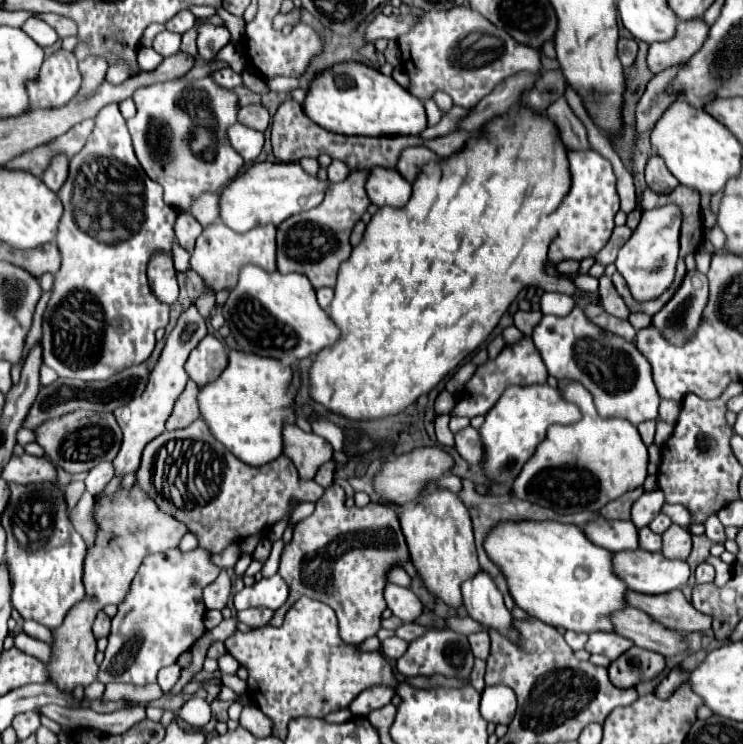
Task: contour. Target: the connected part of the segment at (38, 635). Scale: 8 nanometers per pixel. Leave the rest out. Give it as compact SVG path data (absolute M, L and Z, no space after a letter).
M27 619L27 621L23 623L23 629L25 629L25 633L27 633L29 637L35 637L35 639L39 639L39 641L51 643L51 631L49 631L47 627L43 627L41 623Z

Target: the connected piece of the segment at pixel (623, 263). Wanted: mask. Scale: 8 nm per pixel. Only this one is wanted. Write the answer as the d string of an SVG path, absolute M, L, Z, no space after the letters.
M675 205L643 211L639 227L633 231L631 239L621 247L615 267L625 277L631 295L637 301L655 299L671 285L679 255L679 225L681 225L681 211Z

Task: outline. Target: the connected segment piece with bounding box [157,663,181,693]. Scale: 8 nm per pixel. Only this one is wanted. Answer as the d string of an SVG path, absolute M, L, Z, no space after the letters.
M173 663L171 667L165 667L163 671L159 671L159 681L157 683L161 685L163 693L167 693L175 685L175 681L179 679L179 673L181 673L181 667L177 663Z

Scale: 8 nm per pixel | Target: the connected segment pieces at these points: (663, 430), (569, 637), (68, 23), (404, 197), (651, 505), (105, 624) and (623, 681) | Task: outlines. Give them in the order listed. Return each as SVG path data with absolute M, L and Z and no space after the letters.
M659 421L657 423L657 433L655 433L655 443L657 445L663 445L669 437L671 437L671 431L675 429L675 425L671 423L665 423L665 421Z
M567 631L567 633L565 633L565 641L567 641L567 645L569 645L573 651L577 651L577 649L583 649L583 647L585 647L587 635L585 635L585 633L577 633L577 631Z
M43 13L43 15L37 15L39 19L47 21L57 33L59 37L69 37L69 35L77 35L77 23L73 19L65 19L61 15L55 15L55 13Z
M383 167L371 169L365 189L371 203L375 203L377 207L389 205L399 209L411 197L411 183L407 183L395 169L383 169Z
M661 489L645 491L631 507L631 521L635 523L635 527L641 529L641 527L649 525L651 519L655 519L655 515L659 515L663 503L665 503L665 499L663 499Z
M99 611L95 623L93 623L93 633L95 637L107 637L109 635L109 627L111 627L111 619L105 615L105 611Z
M631 647L609 665L609 679L619 689L631 689L643 681L655 679L657 675L663 673L663 669L665 669L663 655Z

